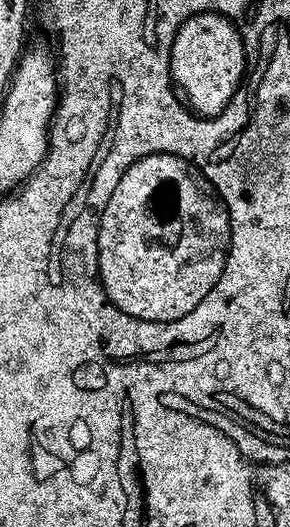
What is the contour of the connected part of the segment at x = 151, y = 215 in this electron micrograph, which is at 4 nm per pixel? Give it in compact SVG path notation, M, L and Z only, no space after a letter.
M147 155L130 165L126 173L114 187L114 193L110 193L110 201L106 201L104 212L100 215L100 232L94 236L94 244L98 247L98 265L100 266L100 283L108 294L108 300L115 307L122 309L124 315L129 315L134 321L145 319L148 325L168 323L171 319L183 319L187 317L214 289L214 285L222 277L224 272L224 259L228 255L228 246L232 240L230 233L230 221L228 217L216 217L214 211L210 211L210 221L204 221L204 233L202 241L206 243L202 251L198 253L198 227L196 227L196 241L194 247L184 247L180 251L178 245L178 217L170 217L166 210L167 203L178 203L178 189L180 185L172 189L154 189L154 181L162 177L168 171L174 171L172 155Z

